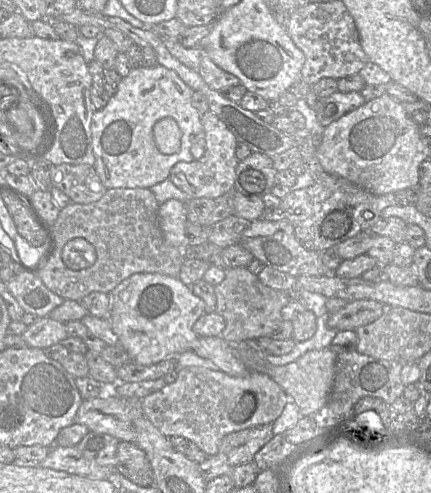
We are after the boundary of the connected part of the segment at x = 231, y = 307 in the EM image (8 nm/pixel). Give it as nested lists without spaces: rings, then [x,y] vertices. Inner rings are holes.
[[[229,268],[225,279],[214,286],[215,313],[226,321],[221,337],[230,344],[245,343],[245,340],[268,336],[281,323],[281,309],[289,302],[289,293],[274,290],[262,284],[247,268]]]

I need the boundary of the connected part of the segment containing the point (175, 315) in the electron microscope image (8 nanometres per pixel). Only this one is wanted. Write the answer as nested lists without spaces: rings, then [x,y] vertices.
[[[137,273],[123,280],[108,294],[112,330],[130,360],[136,364],[153,365],[168,358],[177,358],[182,352],[194,348],[198,336],[193,325],[205,314],[205,303],[179,277]]]

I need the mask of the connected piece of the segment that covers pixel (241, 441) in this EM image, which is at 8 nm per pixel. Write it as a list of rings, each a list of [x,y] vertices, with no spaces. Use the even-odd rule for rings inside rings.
[[[272,424],[247,428],[226,435],[218,447],[218,453],[227,457],[234,468],[253,460],[254,455],[273,437]]]

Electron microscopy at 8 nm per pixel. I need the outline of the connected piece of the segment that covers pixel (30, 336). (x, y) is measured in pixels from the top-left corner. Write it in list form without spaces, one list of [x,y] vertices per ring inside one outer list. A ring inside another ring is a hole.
[[[49,316],[37,318],[22,334],[28,347],[45,349],[68,337],[65,323]]]

